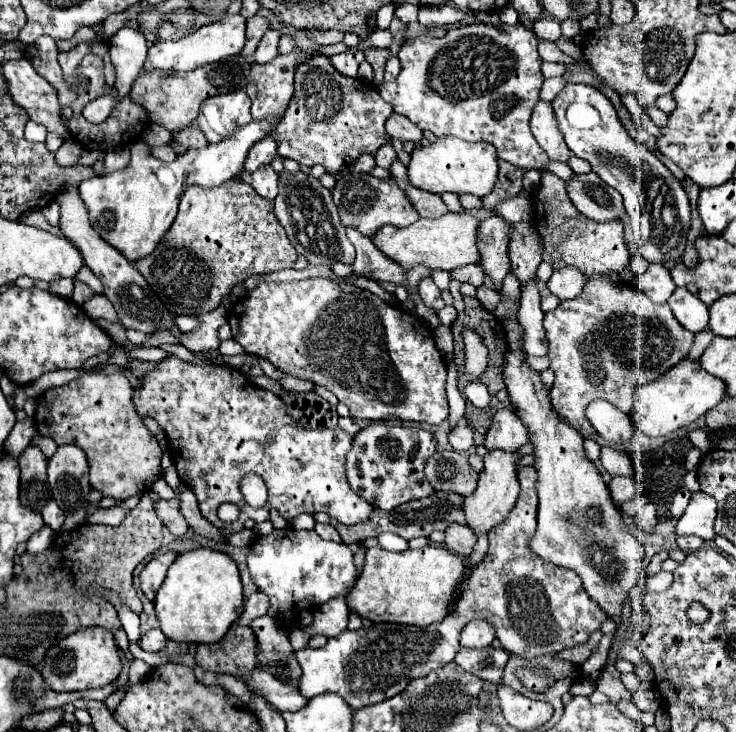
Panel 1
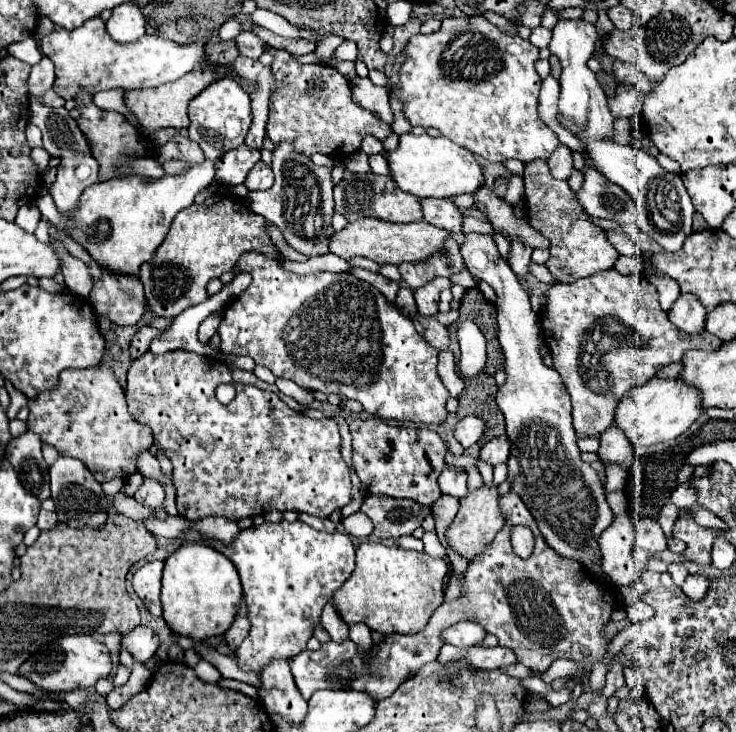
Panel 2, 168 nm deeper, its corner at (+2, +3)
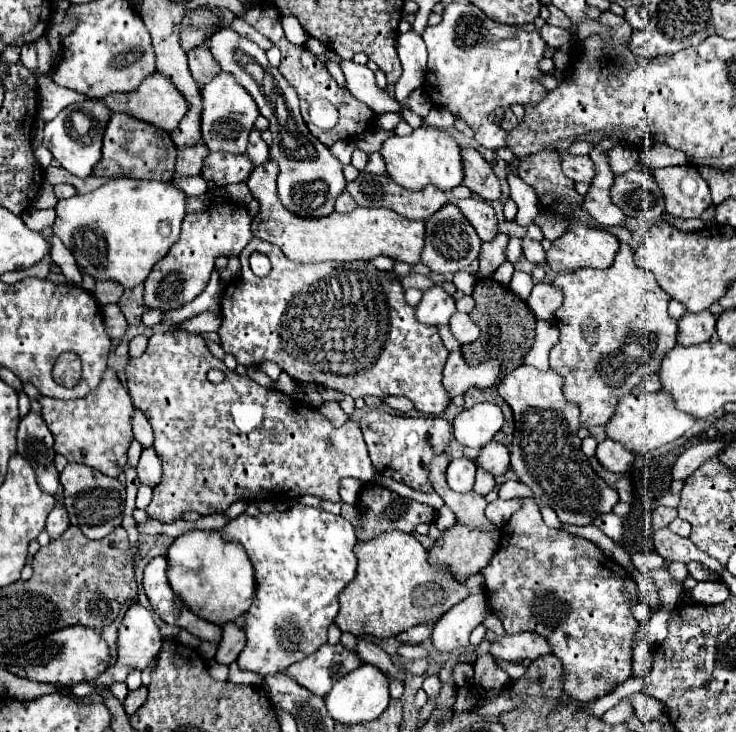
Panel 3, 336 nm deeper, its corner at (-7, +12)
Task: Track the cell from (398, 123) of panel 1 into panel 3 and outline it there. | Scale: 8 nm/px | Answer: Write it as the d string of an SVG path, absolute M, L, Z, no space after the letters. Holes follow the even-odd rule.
M333 52L327 54L327 56L341 64L345 80L347 80L347 90L351 92L353 98L357 98L359 102L365 102L375 114L399 112L397 100L393 96L389 96L387 90L377 86L375 74L367 66L359 66L353 60L341 60Z

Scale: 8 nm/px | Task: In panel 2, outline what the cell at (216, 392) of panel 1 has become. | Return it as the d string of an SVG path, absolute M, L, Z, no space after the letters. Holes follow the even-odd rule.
M184 349L164 355L146 351L128 369L126 387L128 411L134 421L152 429L154 447L162 451L174 465L176 507L184 519L198 521L204 517L226 517L238 521L242 517L266 515L268 511L304 511L328 517L352 499L350 467L340 455L342 439L338 423L332 419L312 419L280 401L276 393L262 391L254 385L234 383L226 363L202 357ZM230 383L236 389L232 403L222 405L216 399L216 385Z

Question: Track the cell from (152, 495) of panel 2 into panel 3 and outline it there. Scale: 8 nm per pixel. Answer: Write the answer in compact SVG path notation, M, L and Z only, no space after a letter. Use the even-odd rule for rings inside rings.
M153 448L143 450L139 466L137 466L137 474L139 474L141 484L147 484L151 488L155 488L159 484L159 480L163 478L163 464Z

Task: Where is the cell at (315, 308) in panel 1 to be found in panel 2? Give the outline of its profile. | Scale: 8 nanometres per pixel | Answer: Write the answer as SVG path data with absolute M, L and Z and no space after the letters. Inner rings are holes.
M242 253L234 271L250 273L252 283L224 309L222 323L218 327L222 353L248 355L256 365L264 365L276 377L290 379L308 391L336 393L346 399L356 399L364 405L364 411L380 419L438 425L448 417L446 401L450 395L436 373L438 351L434 351L434 347L416 333L414 323L404 317L376 287L352 273L318 271L296 275L280 267L278 259L274 261L264 253Z

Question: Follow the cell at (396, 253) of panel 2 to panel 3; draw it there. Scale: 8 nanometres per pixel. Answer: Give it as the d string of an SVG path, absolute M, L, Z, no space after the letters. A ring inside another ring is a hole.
M269 160L267 164L261 164L255 168L247 180L247 186L253 194L253 198L261 204L259 214L253 218L253 234L265 242L271 242L283 250L283 254L295 262L353 262L353 260L369 260L375 256L389 256L393 260L401 260L407 264L417 264L419 254L425 244L425 220L405 220L397 212L391 212L387 208L355 208L349 214L339 214L333 212L327 218L299 218L291 212L287 212L279 198L277 198L277 174L279 174L279 164L275 160Z

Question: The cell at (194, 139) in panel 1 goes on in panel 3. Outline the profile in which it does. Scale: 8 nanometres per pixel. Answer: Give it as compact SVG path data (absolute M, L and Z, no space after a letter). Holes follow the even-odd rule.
M203 142L191 144L191 146L181 146L177 150L177 160L175 160L175 172L181 176L193 176L199 174L203 168L203 162L207 158L209 150Z

